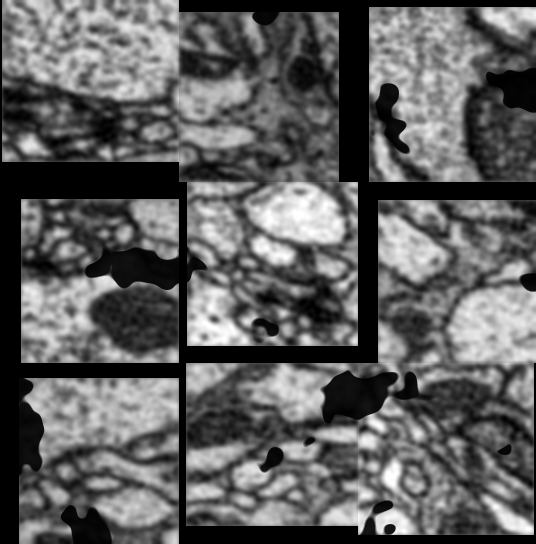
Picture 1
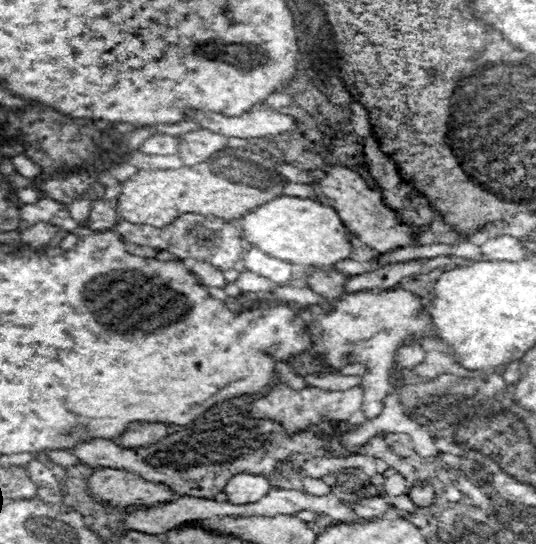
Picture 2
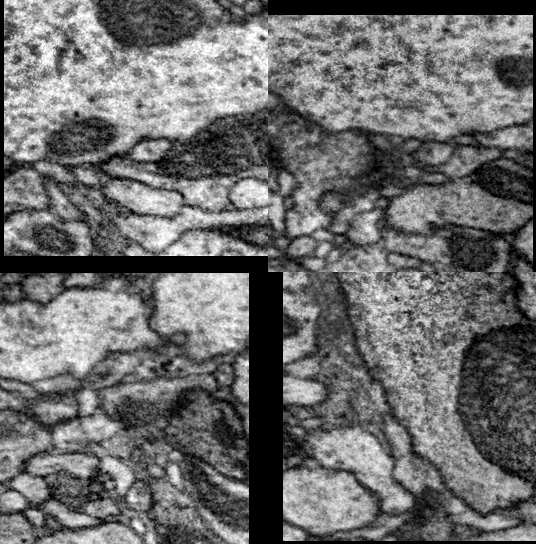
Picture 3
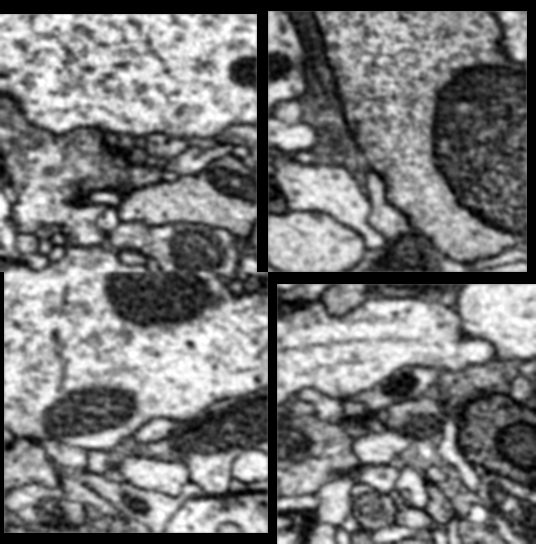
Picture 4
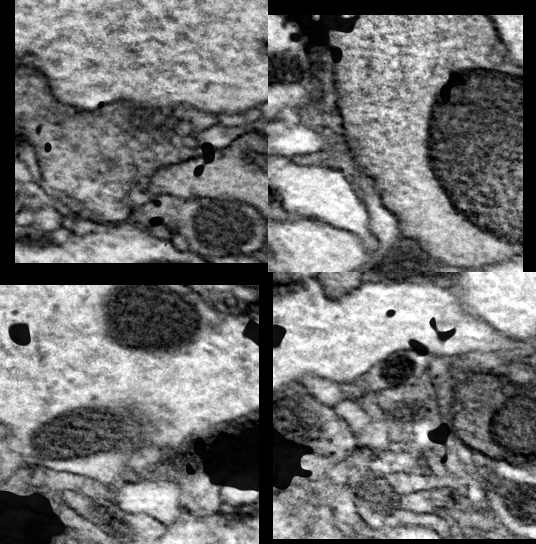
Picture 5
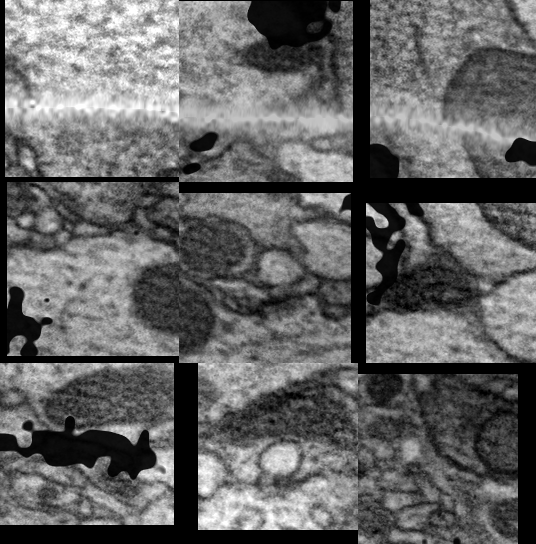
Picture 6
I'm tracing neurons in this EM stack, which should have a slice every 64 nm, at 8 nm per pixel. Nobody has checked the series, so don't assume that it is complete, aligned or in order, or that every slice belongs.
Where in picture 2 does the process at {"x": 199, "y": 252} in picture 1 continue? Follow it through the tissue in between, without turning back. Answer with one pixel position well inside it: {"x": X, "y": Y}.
{"x": 204, "y": 273}

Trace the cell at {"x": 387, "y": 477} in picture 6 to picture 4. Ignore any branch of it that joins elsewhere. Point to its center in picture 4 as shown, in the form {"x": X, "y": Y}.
{"x": 383, "y": 479}

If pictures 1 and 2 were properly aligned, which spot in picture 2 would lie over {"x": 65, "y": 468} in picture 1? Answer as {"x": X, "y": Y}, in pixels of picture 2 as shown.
{"x": 47, "y": 453}

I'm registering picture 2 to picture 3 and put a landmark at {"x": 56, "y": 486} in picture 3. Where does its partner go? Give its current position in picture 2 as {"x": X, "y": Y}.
{"x": 344, "y": 485}

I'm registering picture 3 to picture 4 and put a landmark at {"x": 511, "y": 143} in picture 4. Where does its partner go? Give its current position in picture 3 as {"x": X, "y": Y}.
{"x": 534, "y": 401}

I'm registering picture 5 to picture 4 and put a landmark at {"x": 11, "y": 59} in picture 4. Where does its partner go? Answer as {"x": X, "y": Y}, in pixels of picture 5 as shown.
{"x": 36, "y": 36}

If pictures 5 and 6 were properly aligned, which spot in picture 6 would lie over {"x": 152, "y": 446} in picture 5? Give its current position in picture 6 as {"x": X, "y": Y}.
{"x": 166, "y": 414}

